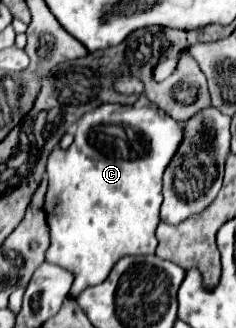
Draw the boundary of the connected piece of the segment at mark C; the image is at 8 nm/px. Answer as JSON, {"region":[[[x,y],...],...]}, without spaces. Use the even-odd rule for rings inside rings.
{"region":[[[138,99],[134,105],[102,105],[76,123],[74,143],[62,151],[54,149],[48,159],[46,177],[46,217],[50,225],[50,251],[46,261],[74,275],[70,297],[76,299],[86,287],[100,285],[110,275],[112,267],[126,255],[154,255],[158,213],[162,205],[162,175],[184,141],[184,123],[174,121],[166,111]]]}

